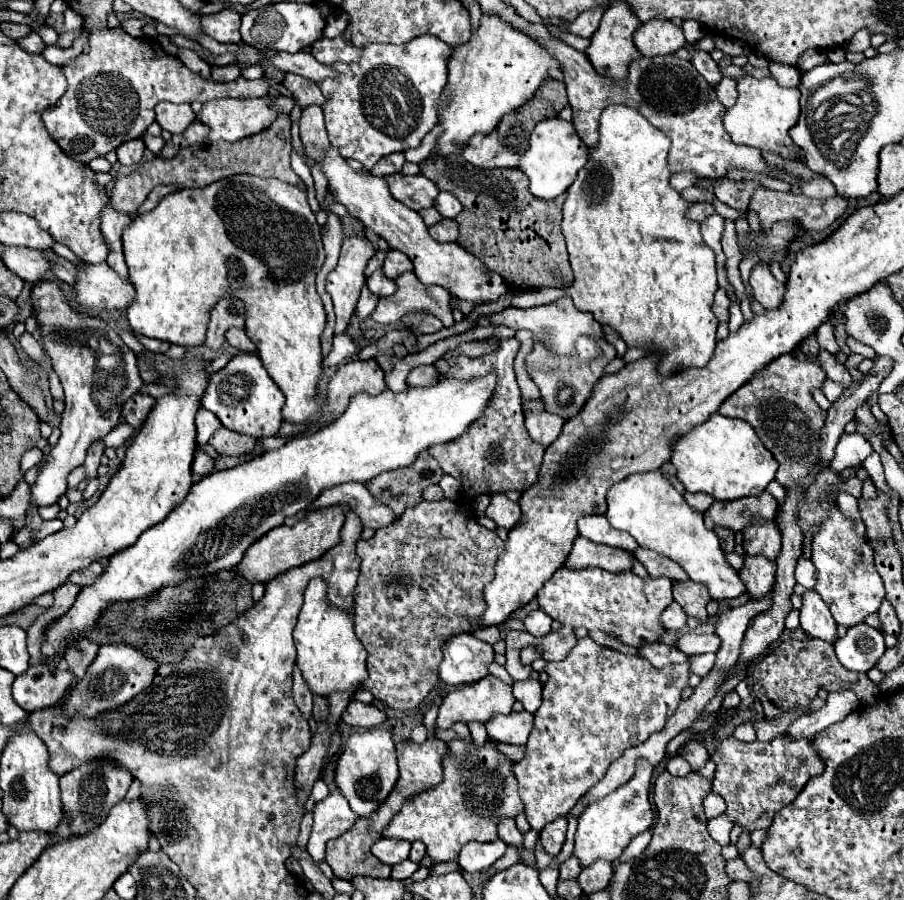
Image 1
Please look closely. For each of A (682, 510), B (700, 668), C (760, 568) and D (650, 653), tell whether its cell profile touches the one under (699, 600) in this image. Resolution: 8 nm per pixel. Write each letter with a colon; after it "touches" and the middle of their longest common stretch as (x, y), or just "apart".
A: touches (702, 583)
B: apart
C: apart
D: apart

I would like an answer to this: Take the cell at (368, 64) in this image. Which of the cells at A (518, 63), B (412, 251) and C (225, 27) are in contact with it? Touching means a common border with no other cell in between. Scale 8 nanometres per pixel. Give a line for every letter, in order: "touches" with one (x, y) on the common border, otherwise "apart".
A: touches (444, 85)
B: touches (339, 151)
C: apart

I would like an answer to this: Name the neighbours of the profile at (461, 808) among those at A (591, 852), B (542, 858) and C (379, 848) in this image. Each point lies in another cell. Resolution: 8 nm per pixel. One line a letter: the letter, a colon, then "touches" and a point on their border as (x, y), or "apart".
A: apart
B: apart
C: touches (397, 839)

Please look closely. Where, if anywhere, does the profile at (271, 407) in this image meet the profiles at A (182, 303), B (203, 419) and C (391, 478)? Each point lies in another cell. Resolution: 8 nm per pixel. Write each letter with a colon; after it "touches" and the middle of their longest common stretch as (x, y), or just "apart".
A: touches (273, 381)
B: touches (214, 414)
C: apart

